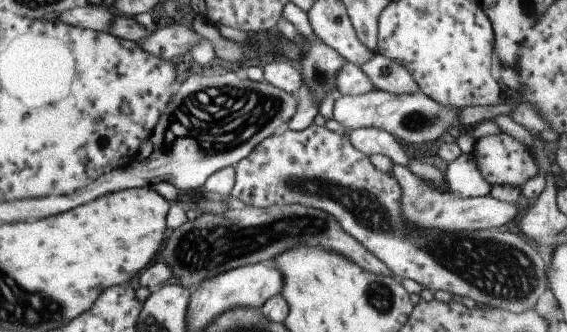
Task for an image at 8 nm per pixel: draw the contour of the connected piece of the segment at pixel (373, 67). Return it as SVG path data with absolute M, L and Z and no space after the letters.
M379 52L373 54L358 68L378 90L389 93L409 93L418 89L411 74L398 62L391 61Z

